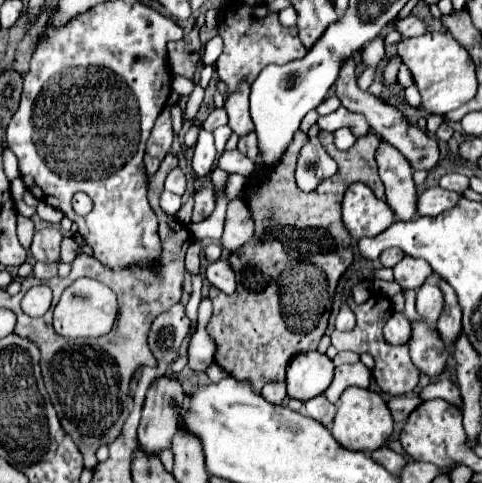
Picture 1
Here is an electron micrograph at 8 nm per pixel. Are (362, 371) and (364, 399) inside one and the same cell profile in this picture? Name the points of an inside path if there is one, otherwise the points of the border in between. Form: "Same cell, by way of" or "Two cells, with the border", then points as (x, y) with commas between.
Two cells, with the border (336, 405), (338, 405), (338, 401), (341, 399), (341, 394), (343, 394), (343, 392), (348, 387), (369, 387)

